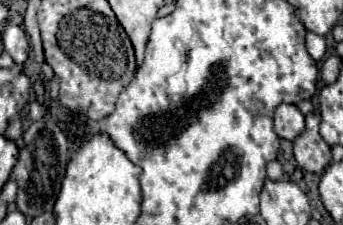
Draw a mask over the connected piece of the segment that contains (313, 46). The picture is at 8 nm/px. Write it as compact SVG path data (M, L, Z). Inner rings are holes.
M308 33L306 35L306 49L308 49L308 53L316 59L316 61L320 61L322 57L324 57L324 51L326 51L326 43L324 43L324 37L320 37L320 35L316 35L316 33Z

